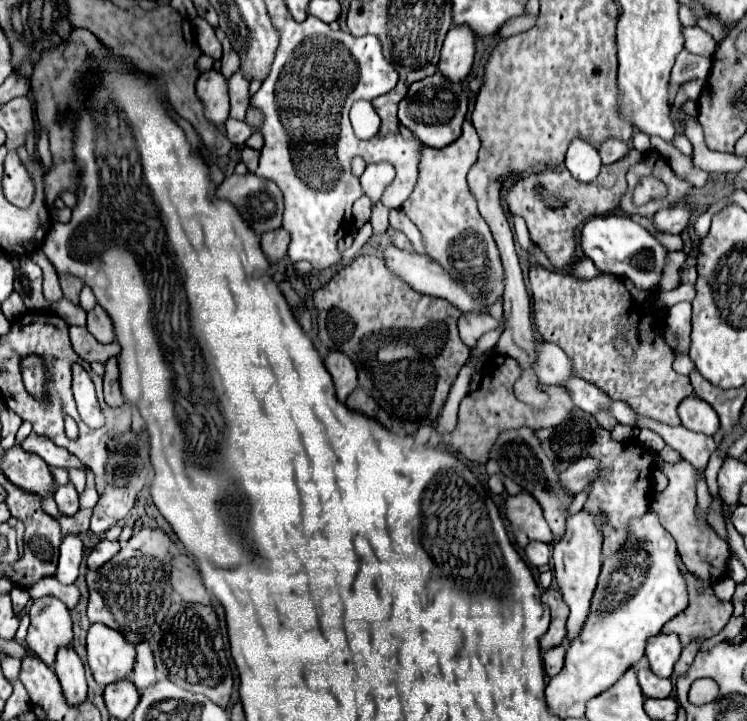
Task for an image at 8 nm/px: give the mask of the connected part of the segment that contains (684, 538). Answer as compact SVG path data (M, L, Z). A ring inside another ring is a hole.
M679 460L675 464L663 462L661 472L669 478L669 486L655 496L651 508L659 514L661 526L675 538L677 550L687 566L687 570L699 580L699 588L711 588L717 584L723 576L729 574L729 544L717 536L717 532L697 516L697 496L695 496L695 484L697 478L703 476L703 472L695 470L687 460Z

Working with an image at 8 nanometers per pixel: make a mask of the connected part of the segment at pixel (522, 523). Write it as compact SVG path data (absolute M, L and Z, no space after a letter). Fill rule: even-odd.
M521 492L517 496L507 496L505 516L511 522L517 546L525 548L531 540L547 544L553 542L553 534L543 518L543 510L539 508L539 502L531 494Z

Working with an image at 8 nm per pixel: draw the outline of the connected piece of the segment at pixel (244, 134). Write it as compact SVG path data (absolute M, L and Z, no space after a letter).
M229 118L227 124L225 124L225 130L227 130L227 138L231 140L231 144L235 146L243 146L247 142L247 138L251 136L251 126L247 126L245 122L239 122L239 120L233 120Z

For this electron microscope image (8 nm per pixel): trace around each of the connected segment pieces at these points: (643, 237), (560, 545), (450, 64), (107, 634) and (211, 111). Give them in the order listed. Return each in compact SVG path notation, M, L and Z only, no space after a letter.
M597 216L585 222L581 230L581 248L587 258L591 258L599 272L627 276L635 282L637 288L657 290L663 266L667 262L667 250L639 224L635 224L629 216Z
M581 510L567 518L567 530L563 538L553 546L553 576L557 580L565 604L571 610L567 620L567 642L579 636L589 616L591 596L595 592L597 578L601 572L601 544L603 544L603 536L599 536L599 530L595 528L595 518L589 512Z
M451 28L441 48L439 72L453 82L463 82L473 66L475 36L469 28Z
M93 624L87 634L87 664L99 686L129 680L135 666L135 646L105 624Z
M207 70L197 80L197 96L203 102L203 112L209 122L223 126L229 118L227 80L217 70Z

